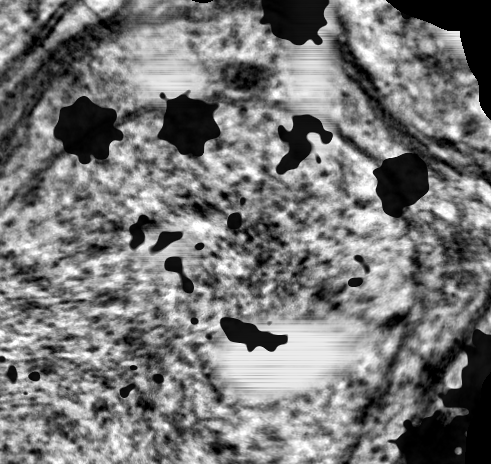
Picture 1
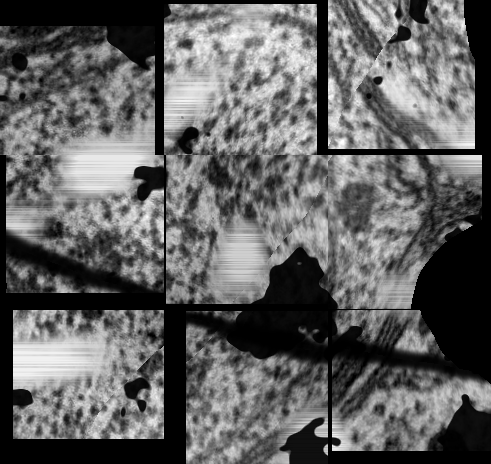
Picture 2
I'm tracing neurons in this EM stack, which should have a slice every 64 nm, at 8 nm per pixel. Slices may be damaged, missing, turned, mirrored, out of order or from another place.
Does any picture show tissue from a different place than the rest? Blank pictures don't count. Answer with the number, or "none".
none

